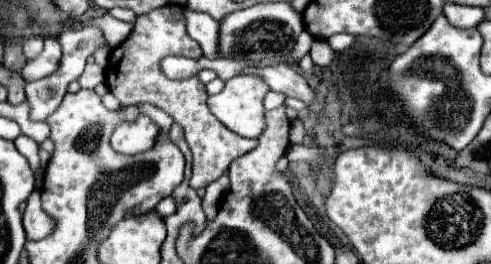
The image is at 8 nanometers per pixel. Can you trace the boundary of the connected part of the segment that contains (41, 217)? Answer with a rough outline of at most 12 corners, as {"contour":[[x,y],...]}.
{"contour":[[39,191],[27,199],[23,229],[27,239],[51,233],[51,217],[41,209]]}

